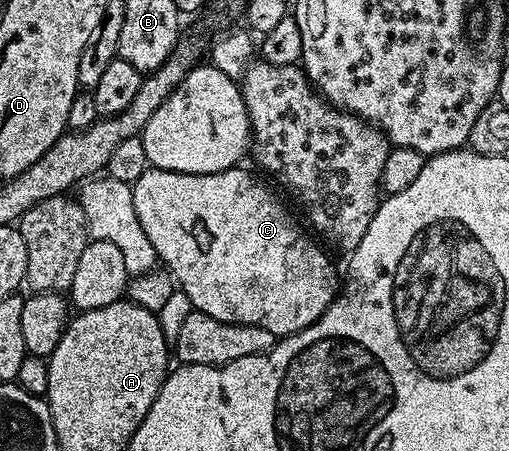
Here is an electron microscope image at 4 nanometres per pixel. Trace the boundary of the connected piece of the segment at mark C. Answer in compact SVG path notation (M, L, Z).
M243 166L226 168L224 172L213 174L181 174L148 167L147 172L141 174L141 178L137 178L137 182L131 185L131 193L133 194L133 210L137 210L137 222L141 222L141 230L145 230L145 238L153 242L153 250L161 264L168 269L163 268L173 277L174 283L188 295L194 311L204 312L209 318L219 319L223 323L261 327L269 330L269 334L282 338L292 336L293 333L305 330L310 324L317 322L317 318L325 314L325 310L335 301L340 291L341 276L340 273L339 276L335 273L334 262L314 244L316 241L310 235L303 236L302 230L295 225L294 218L283 209L282 202L253 173L246 172Z

